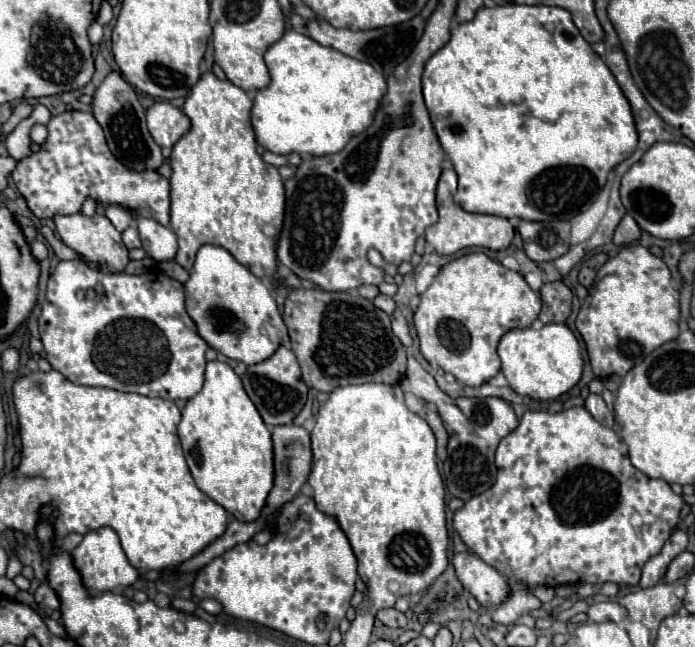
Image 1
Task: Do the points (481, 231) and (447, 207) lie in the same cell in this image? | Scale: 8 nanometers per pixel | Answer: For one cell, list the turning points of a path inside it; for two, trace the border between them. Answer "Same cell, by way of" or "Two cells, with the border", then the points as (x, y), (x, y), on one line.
Same cell, by way of (465, 216)

